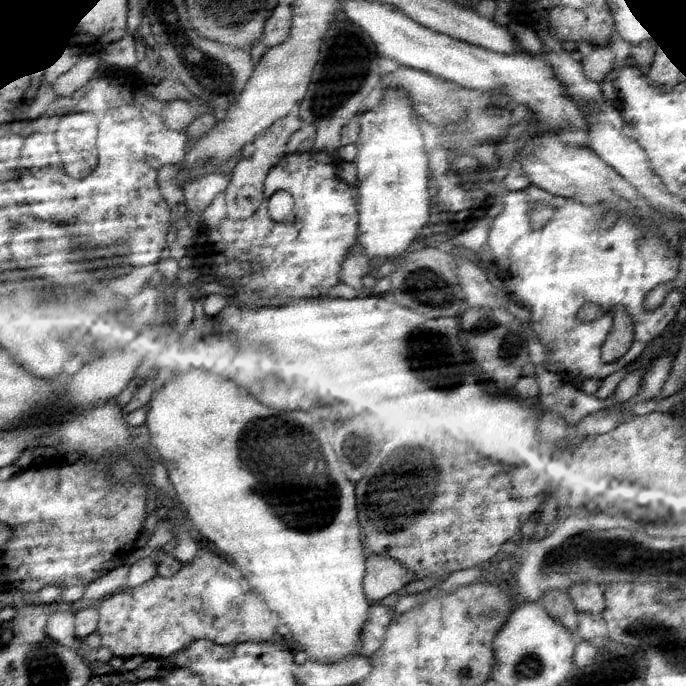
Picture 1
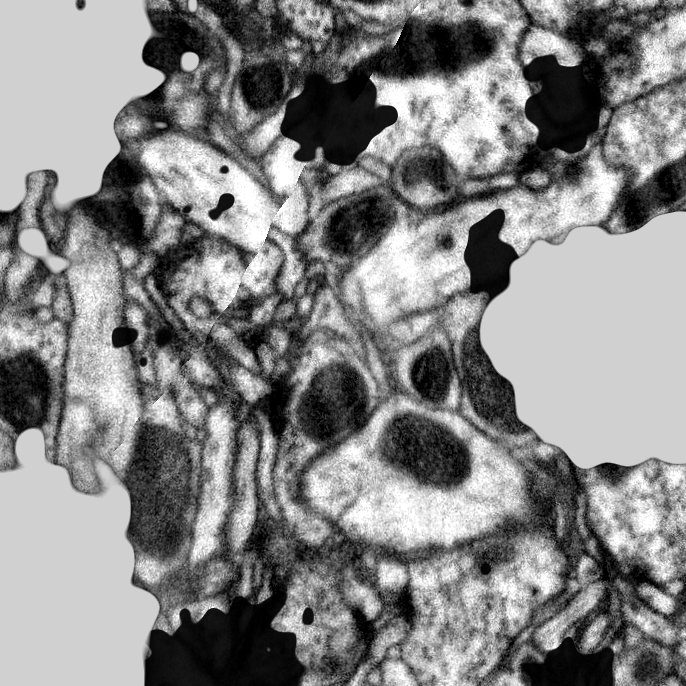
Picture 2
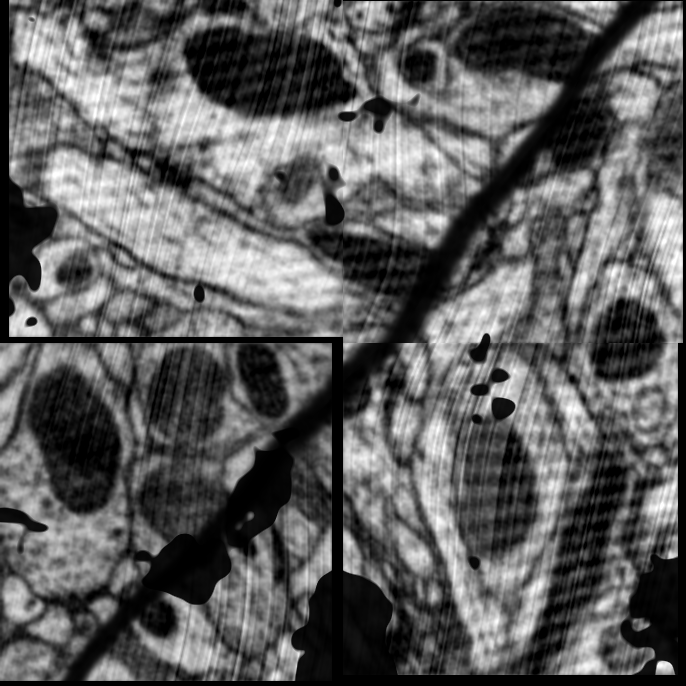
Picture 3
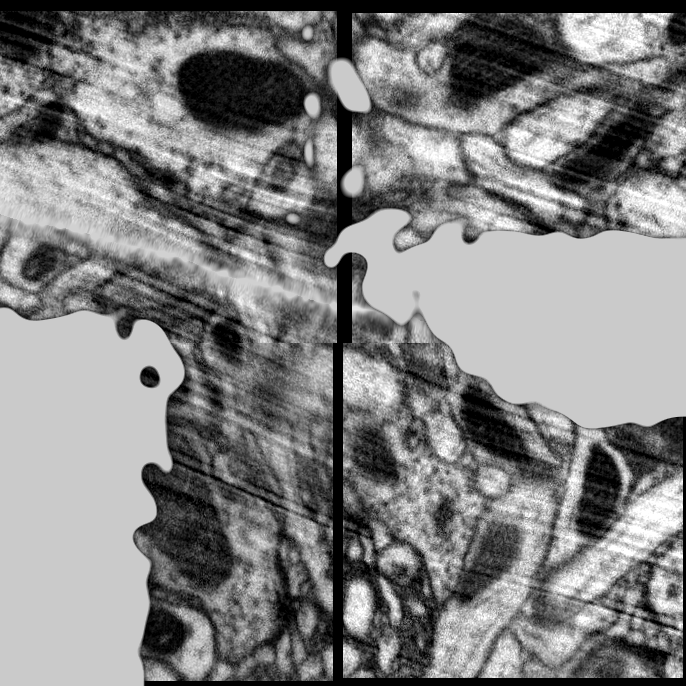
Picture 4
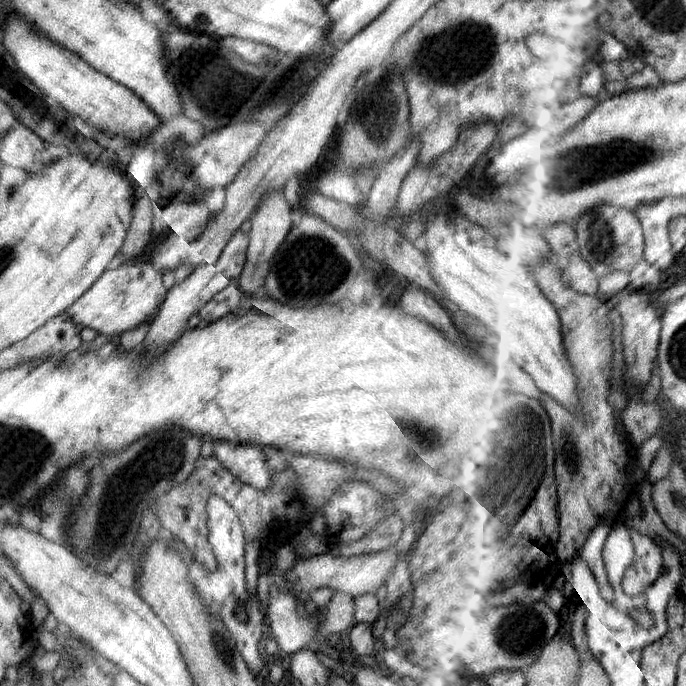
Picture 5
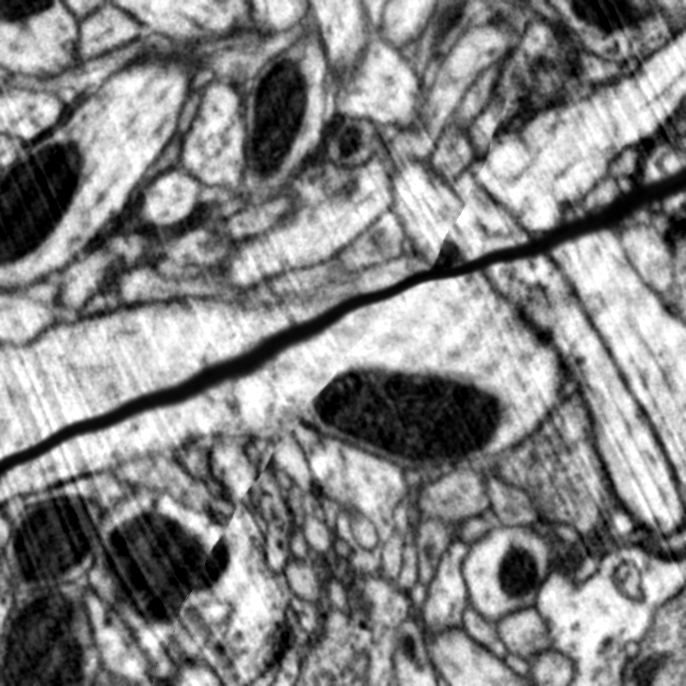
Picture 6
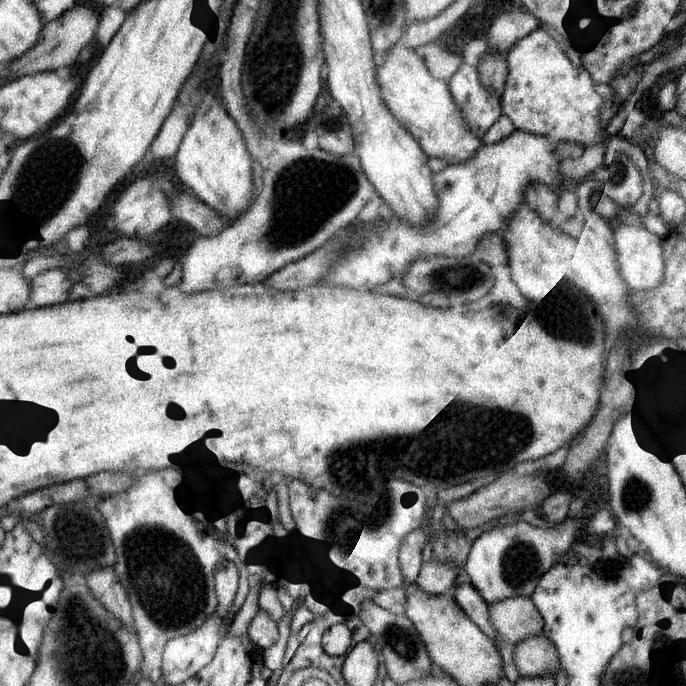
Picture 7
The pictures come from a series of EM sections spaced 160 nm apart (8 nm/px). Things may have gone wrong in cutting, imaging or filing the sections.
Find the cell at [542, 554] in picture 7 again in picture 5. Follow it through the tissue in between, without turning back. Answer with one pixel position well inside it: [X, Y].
[508, 639]

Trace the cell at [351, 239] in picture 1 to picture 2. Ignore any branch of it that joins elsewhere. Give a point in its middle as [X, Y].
[212, 271]

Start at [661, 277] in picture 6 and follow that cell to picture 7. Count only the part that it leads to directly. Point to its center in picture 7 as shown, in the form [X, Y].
[640, 252]

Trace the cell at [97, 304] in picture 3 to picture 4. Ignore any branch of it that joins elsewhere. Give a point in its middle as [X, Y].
[90, 275]

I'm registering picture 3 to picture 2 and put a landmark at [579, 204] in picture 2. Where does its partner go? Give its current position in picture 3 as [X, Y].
[134, 220]

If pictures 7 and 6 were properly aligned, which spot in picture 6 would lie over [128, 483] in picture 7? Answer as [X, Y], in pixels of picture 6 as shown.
[120, 475]

